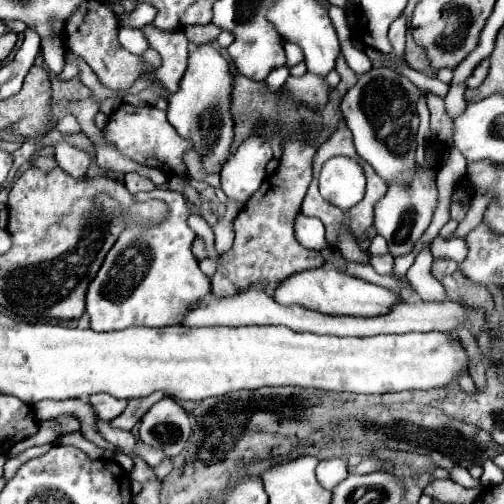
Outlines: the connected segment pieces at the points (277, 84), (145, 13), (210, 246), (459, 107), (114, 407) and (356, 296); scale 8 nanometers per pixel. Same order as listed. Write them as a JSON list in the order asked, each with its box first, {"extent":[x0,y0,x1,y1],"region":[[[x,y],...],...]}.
[{"extent":[266,65,290,91],"region":[[[284,65],[284,67],[278,67],[276,71],[272,71],[272,73],[266,77],[268,89],[270,89],[270,91],[278,91],[278,89],[286,83],[288,75],[290,75],[290,69],[288,69],[286,65]]]},{"extent":[118,3,156,29],"region":[[[140,3],[134,11],[128,15],[122,13],[118,15],[120,27],[130,27],[130,29],[144,29],[148,23],[152,23],[152,17],[156,17],[156,9],[148,3]]]},{"extent":[188,215,216,259],"region":[[[192,215],[188,221],[190,221],[188,225],[194,229],[194,233],[196,233],[198,237],[204,239],[204,245],[206,245],[206,257],[208,257],[208,259],[214,259],[216,249],[214,249],[214,239],[212,239],[212,229],[210,229],[210,225],[208,225],[200,215]]]},{"extent":[444,85,466,119],"region":[[[452,85],[448,95],[444,97],[444,103],[446,103],[446,113],[456,119],[458,115],[464,113],[466,109],[466,101],[464,101],[464,91],[466,91],[466,85]]]},{"extent":[90,393,126,421],"region":[[[98,393],[98,395],[90,397],[90,405],[92,405],[94,413],[98,415],[98,419],[112,421],[116,415],[120,415],[124,411],[126,401],[116,399],[112,395],[106,395],[106,393]]]},{"extent":[274,265,402,317],"region":[[[322,265],[318,269],[292,275],[292,279],[284,281],[276,289],[274,299],[278,303],[296,303],[296,305],[302,305],[302,307],[308,307],[308,309],[314,309],[314,311],[320,311],[326,315],[354,315],[354,317],[386,315],[396,303],[402,303],[400,295],[396,295],[394,291],[374,285],[374,283],[368,283],[358,277],[344,275],[330,265]]]}]

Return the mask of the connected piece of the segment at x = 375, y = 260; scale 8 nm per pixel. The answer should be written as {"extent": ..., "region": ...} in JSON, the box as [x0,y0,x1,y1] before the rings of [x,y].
{"extent":[370,255,394,275],"region":[[[372,255],[372,257],[370,257],[370,265],[372,265],[374,271],[380,273],[380,275],[392,275],[394,257],[392,257],[392,255]]]}

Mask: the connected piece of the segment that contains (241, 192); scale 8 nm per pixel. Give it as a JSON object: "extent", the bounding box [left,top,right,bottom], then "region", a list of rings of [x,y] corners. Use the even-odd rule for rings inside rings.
{"extent":[220,135,272,203],"region":[[[258,135],[246,139],[220,173],[222,189],[230,199],[246,203],[266,177],[266,161],[272,159],[270,143]]]}

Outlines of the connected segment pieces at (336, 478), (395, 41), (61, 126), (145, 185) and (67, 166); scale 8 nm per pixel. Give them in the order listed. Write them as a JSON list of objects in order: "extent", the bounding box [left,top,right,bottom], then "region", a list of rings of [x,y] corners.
[{"extent":[316,457,348,489],"region":[[[334,457],[334,459],[324,459],[318,463],[316,467],[316,475],[318,475],[318,481],[322,487],[326,489],[334,489],[342,479],[348,477],[348,467],[346,467],[346,461],[340,459],[340,457]]]},{"extent":[390,17,406,55],"region":[[[398,17],[392,27],[390,27],[390,43],[392,43],[392,53],[394,55],[402,55],[404,53],[404,43],[406,43],[406,19],[404,17]]]},{"extent":[54,115,80,133],"region":[[[66,115],[66,117],[62,117],[62,119],[58,119],[54,123],[54,129],[58,129],[60,133],[78,133],[80,125],[72,115]]]},{"extent":[124,173,156,195],"region":[[[128,173],[126,179],[124,179],[124,185],[126,185],[126,189],[128,189],[132,195],[134,195],[136,191],[152,191],[152,189],[156,187],[150,179],[146,179],[146,177],[138,175],[138,173]]]},{"extent":[54,143,92,179],"region":[[[58,143],[58,145],[54,145],[54,149],[56,149],[56,161],[58,161],[60,169],[64,169],[68,175],[72,175],[76,179],[86,177],[86,171],[88,171],[92,159],[84,151],[70,147],[68,143]]]}]

